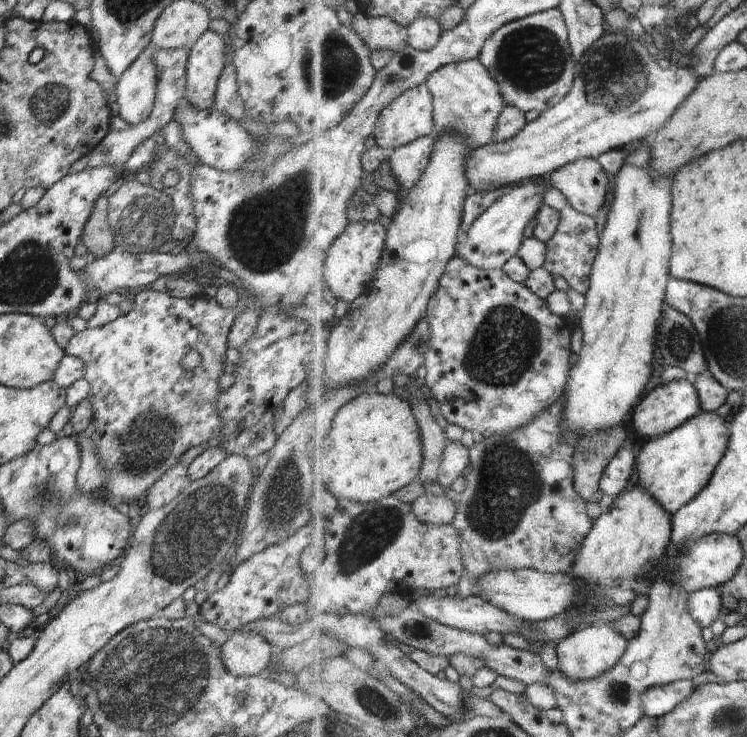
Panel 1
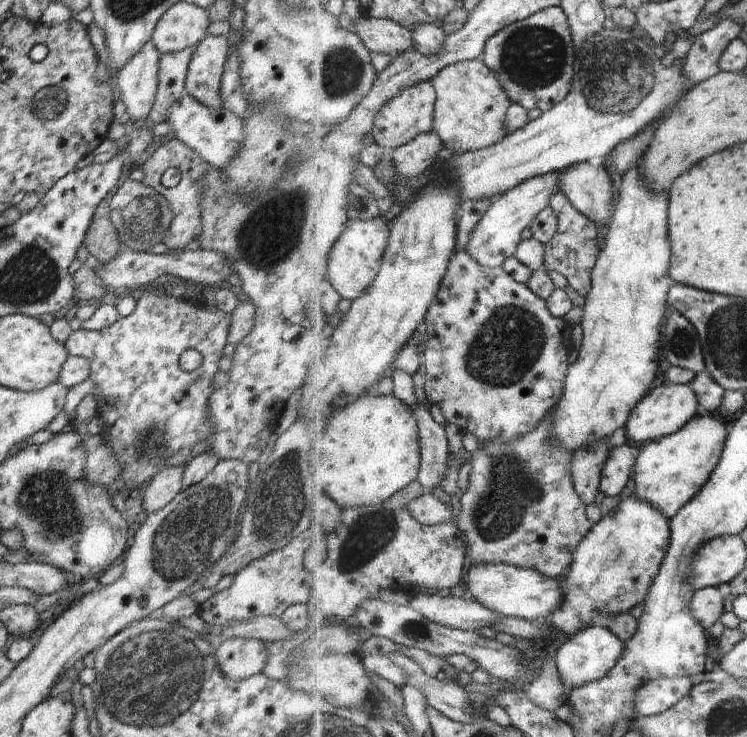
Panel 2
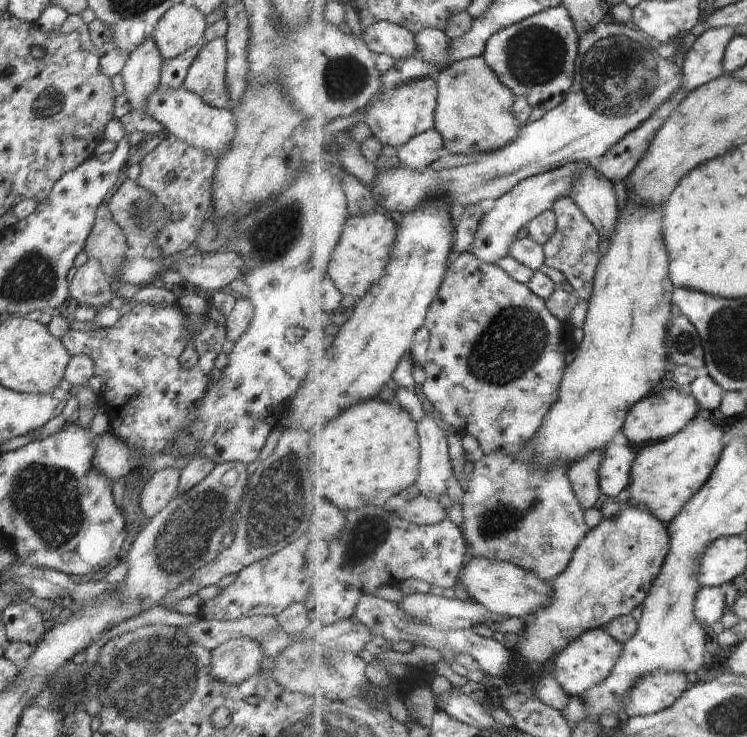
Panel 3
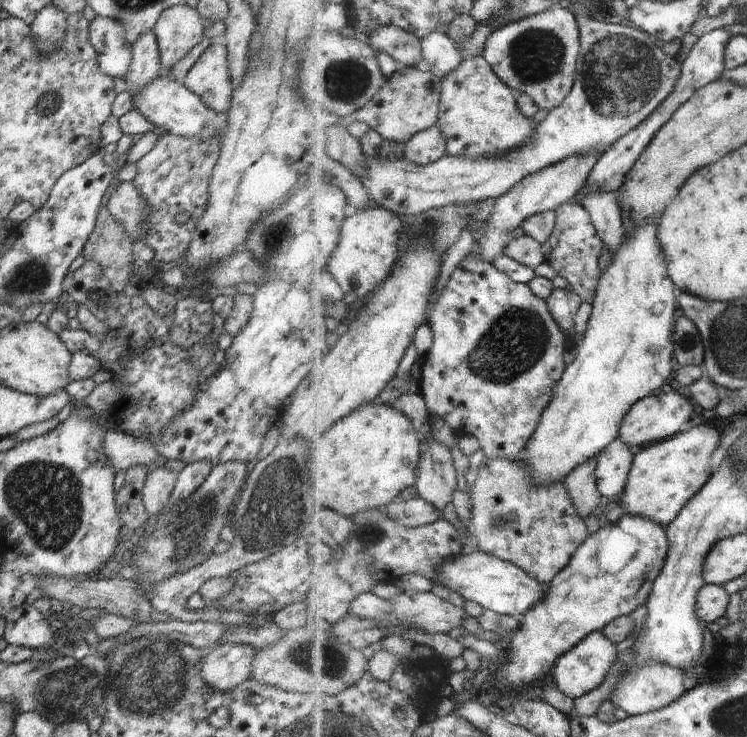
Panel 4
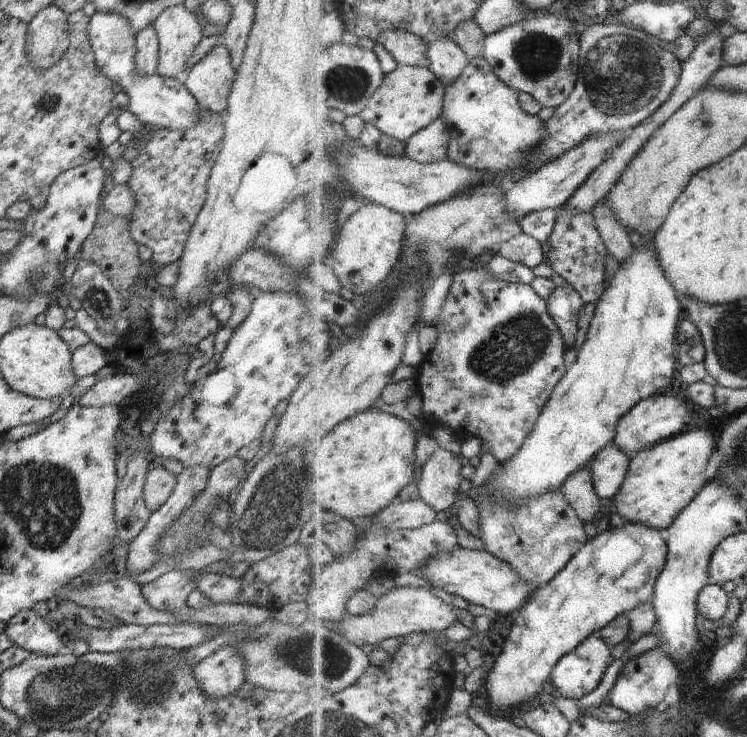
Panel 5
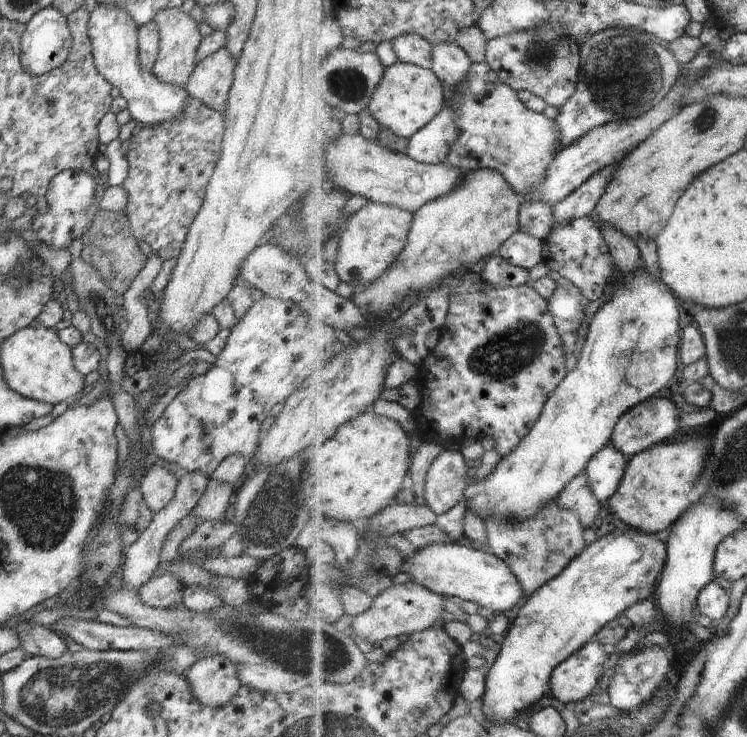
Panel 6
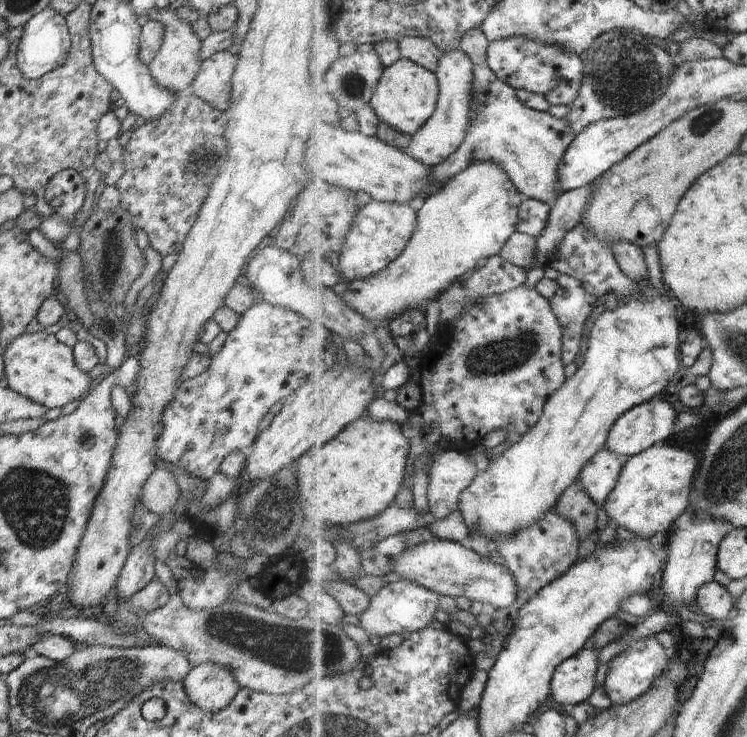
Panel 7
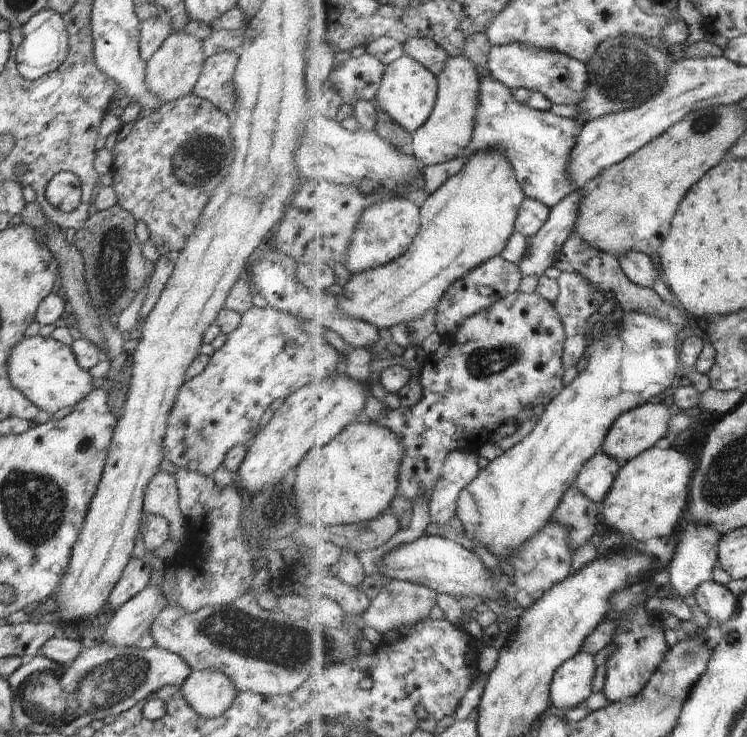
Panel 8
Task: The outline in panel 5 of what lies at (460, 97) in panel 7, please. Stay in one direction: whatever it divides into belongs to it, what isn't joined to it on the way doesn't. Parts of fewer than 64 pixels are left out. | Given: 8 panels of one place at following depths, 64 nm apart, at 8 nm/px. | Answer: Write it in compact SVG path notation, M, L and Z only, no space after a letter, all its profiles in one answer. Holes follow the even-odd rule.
M441 38L429 43L430 68L447 84L452 85L470 64L467 52L453 39ZM442 116L432 125L418 131L408 140L407 155L426 164L441 163L449 158L451 130L447 118Z

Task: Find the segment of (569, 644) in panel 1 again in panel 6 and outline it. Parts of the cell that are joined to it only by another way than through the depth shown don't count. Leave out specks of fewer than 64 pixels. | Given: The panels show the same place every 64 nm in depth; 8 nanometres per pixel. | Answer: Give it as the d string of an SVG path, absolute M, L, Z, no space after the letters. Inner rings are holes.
M594 638L554 671L551 694L574 706L592 697L601 686L600 676L609 656L608 648Z

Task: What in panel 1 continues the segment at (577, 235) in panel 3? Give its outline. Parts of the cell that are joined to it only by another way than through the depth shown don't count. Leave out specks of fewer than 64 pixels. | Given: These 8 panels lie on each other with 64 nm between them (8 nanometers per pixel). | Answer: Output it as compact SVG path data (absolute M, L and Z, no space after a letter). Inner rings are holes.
M550 186L546 190L545 204L553 206L562 214L558 232L552 237L552 240L547 242L548 254L545 267L556 277L563 276L570 287L587 295L591 289L590 277L601 245L601 234L598 232L596 220L590 215L581 213L556 187Z

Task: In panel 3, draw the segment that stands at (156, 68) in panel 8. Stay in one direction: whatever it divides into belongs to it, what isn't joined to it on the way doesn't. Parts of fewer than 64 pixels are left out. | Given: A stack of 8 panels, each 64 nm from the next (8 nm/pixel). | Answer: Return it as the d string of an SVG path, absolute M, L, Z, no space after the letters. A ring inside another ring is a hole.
M179 3L166 10L152 36L162 61L201 45L207 26L206 16L191 3Z

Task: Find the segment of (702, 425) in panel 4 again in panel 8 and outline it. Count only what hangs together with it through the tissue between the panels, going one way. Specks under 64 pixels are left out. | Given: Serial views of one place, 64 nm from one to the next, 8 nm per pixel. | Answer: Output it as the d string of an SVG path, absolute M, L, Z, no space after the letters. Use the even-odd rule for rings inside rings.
M658 445L624 463L613 489L601 504L607 528L615 536L627 535L640 542L648 542L656 536L676 536L688 510L693 465L686 454Z

